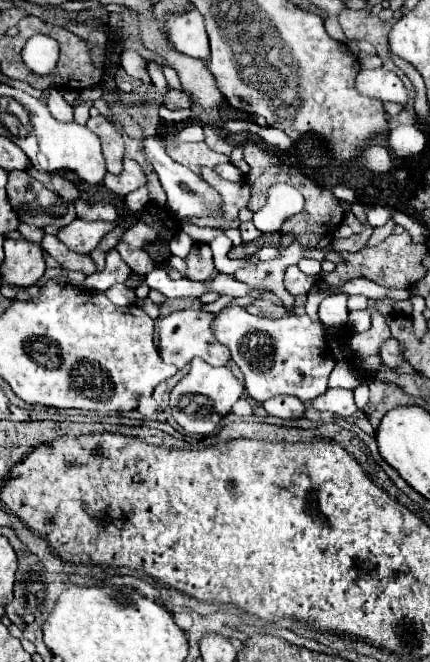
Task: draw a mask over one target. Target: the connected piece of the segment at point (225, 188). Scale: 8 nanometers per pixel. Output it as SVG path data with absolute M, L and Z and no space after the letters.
M204 168L202 170L202 178L214 186L218 190L218 194L222 196L222 220L224 222L234 222L238 220L238 212L242 208L248 206L248 200L252 196L252 190L246 182L228 182L224 178L220 178L214 170Z

